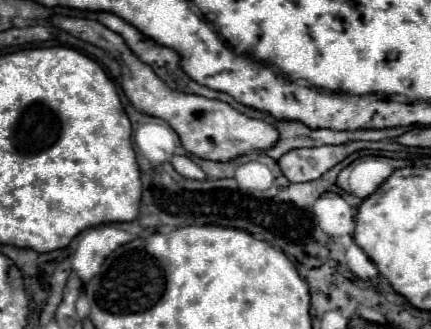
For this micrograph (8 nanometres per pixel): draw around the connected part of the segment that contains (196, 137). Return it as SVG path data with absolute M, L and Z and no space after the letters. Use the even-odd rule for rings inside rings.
M51 16L49 22L55 28L61 28L61 30L73 34L79 40L85 40L89 44L103 48L103 50L109 50L121 64L121 70L123 70L121 86L123 86L123 92L129 98L129 102L135 106L135 110L139 110L141 114L147 114L147 116L167 120L167 124L179 134L181 144L189 154L193 154L197 158L205 158L205 160L229 162L229 160L235 160L249 152L265 152L277 144L279 132L265 120L249 118L221 100L209 100L205 96L171 90L147 64L143 64L141 60L137 60L133 56L133 52L125 46L125 42L119 34L111 32L97 20Z

